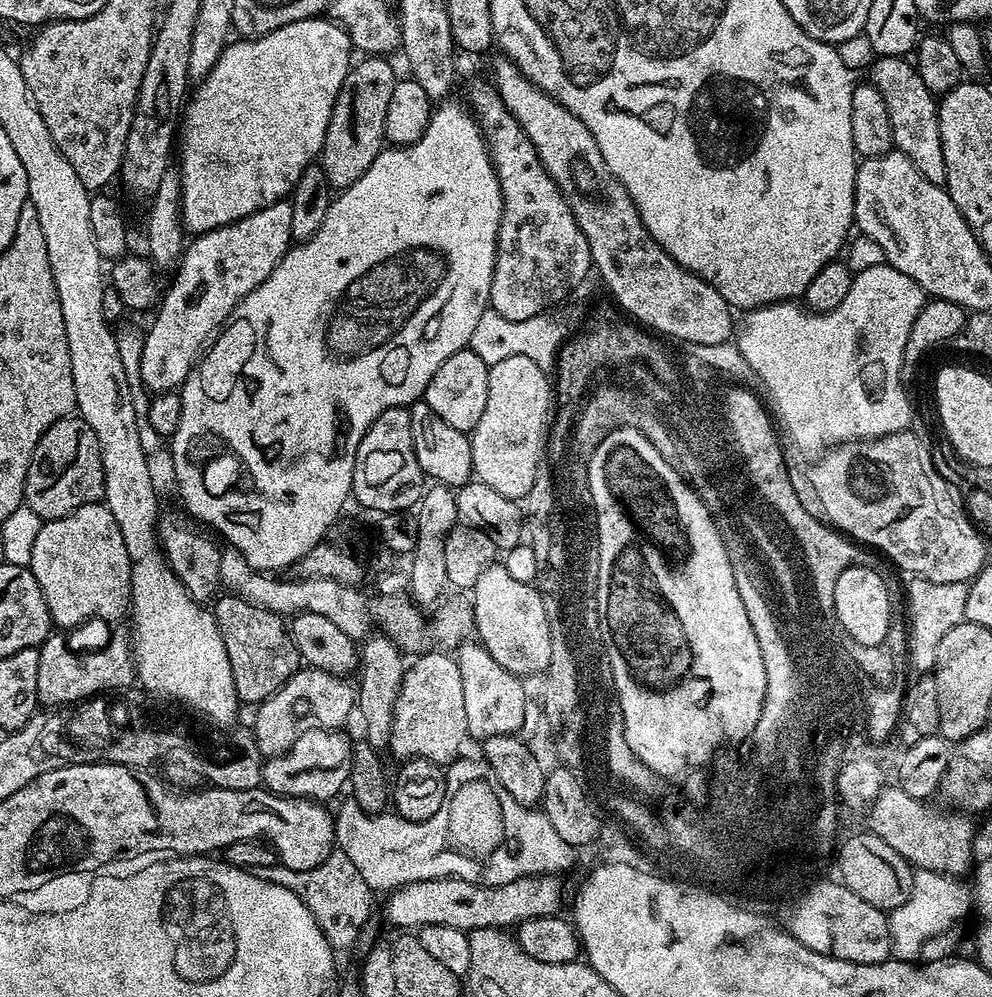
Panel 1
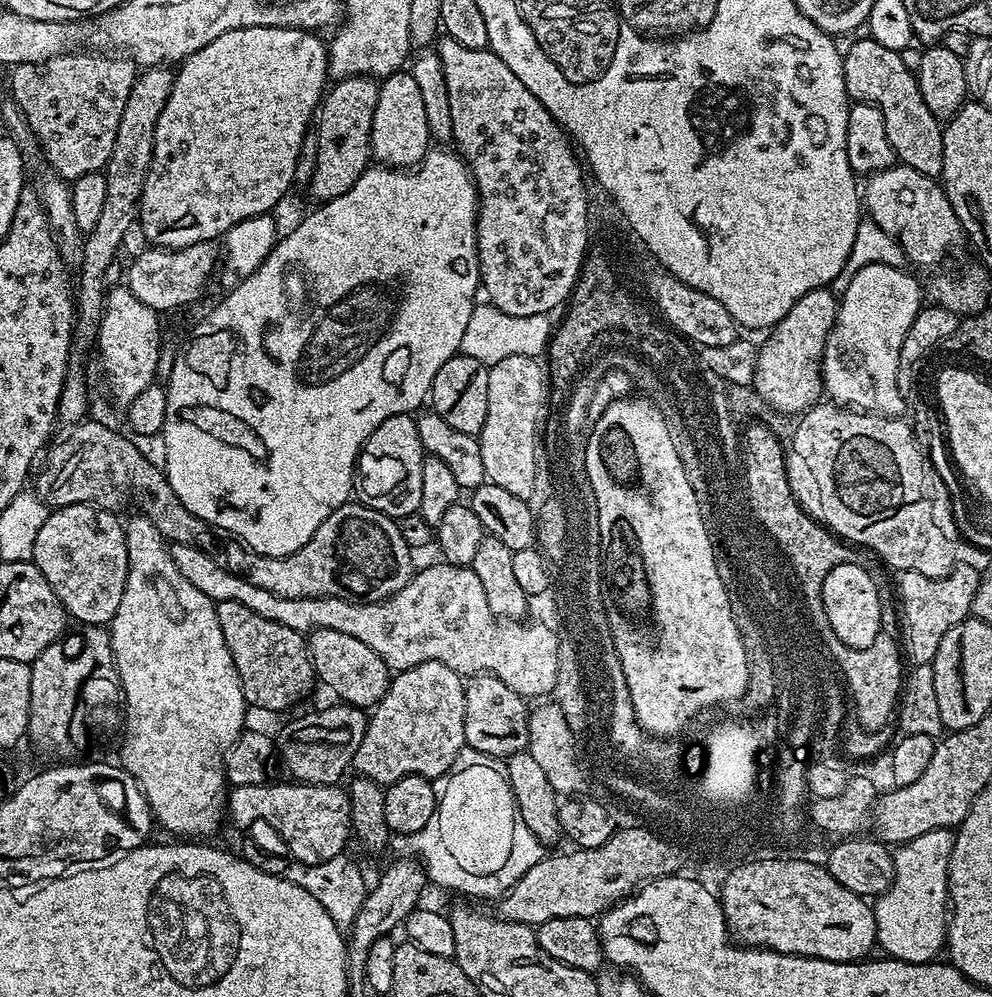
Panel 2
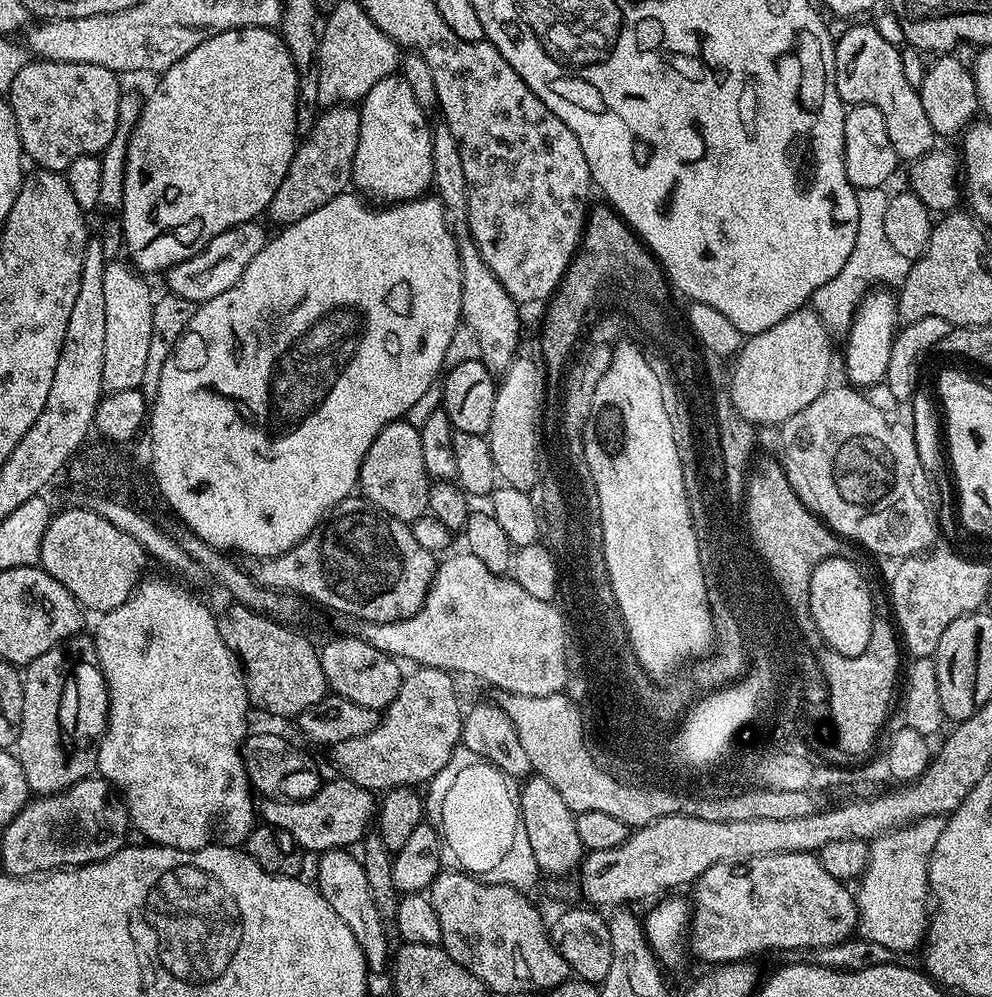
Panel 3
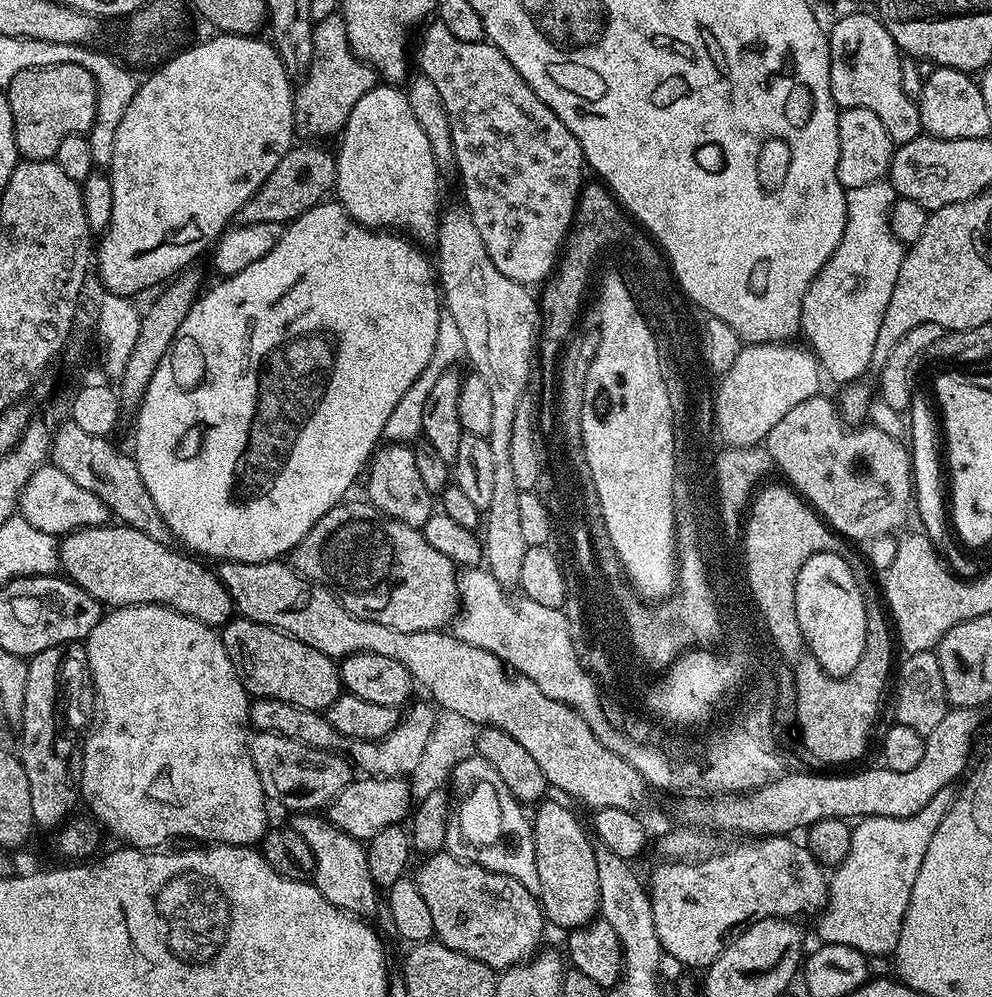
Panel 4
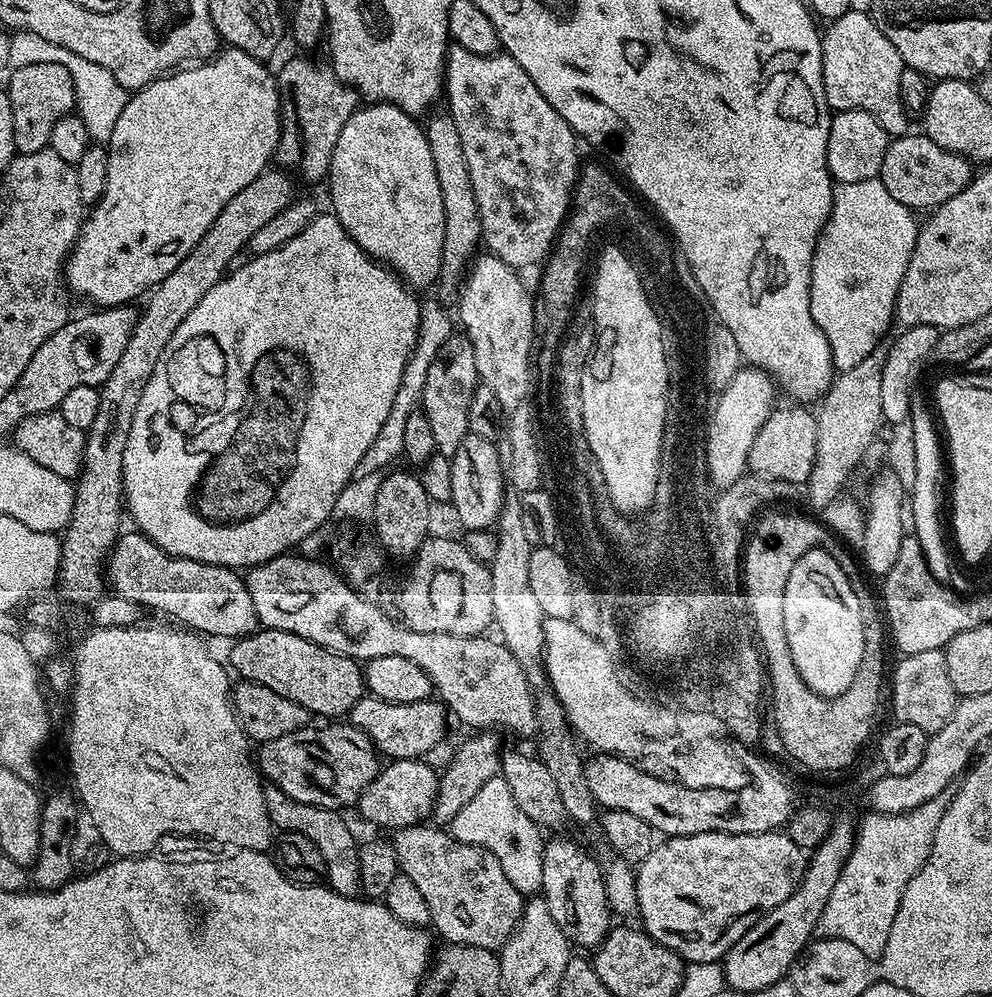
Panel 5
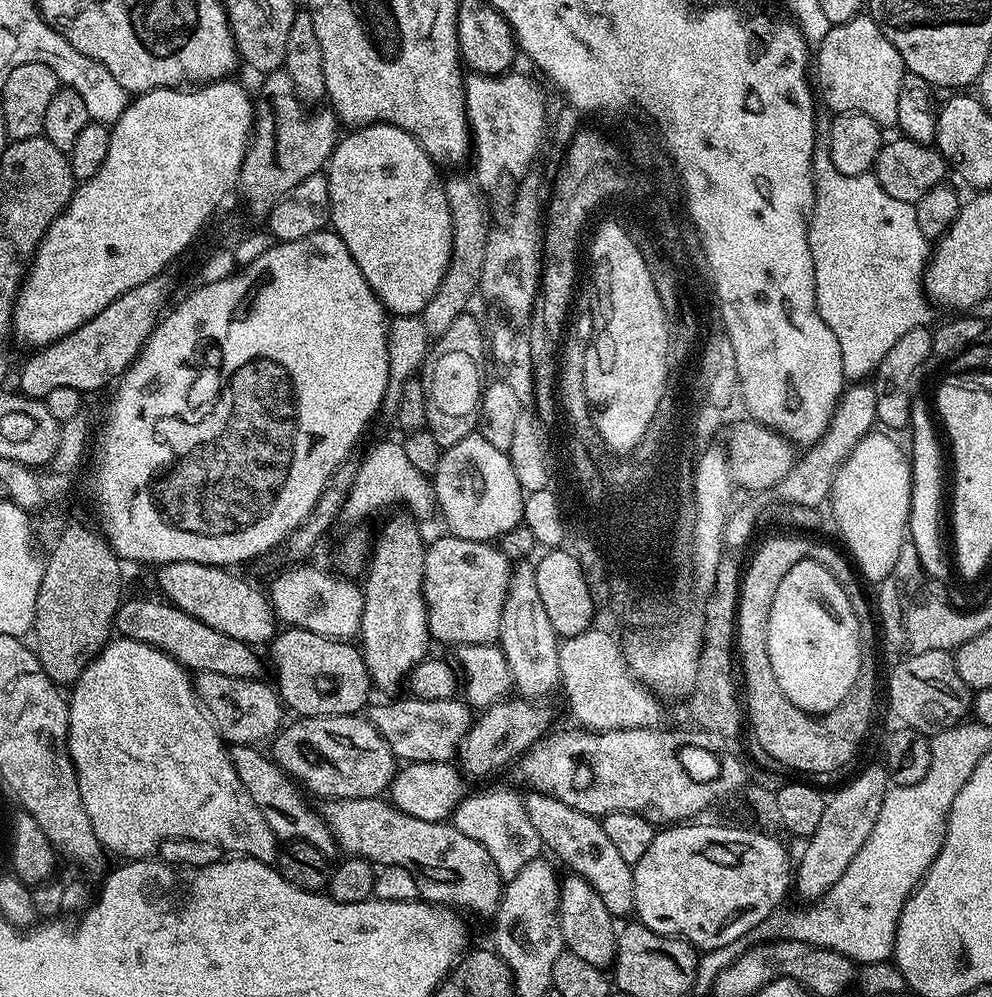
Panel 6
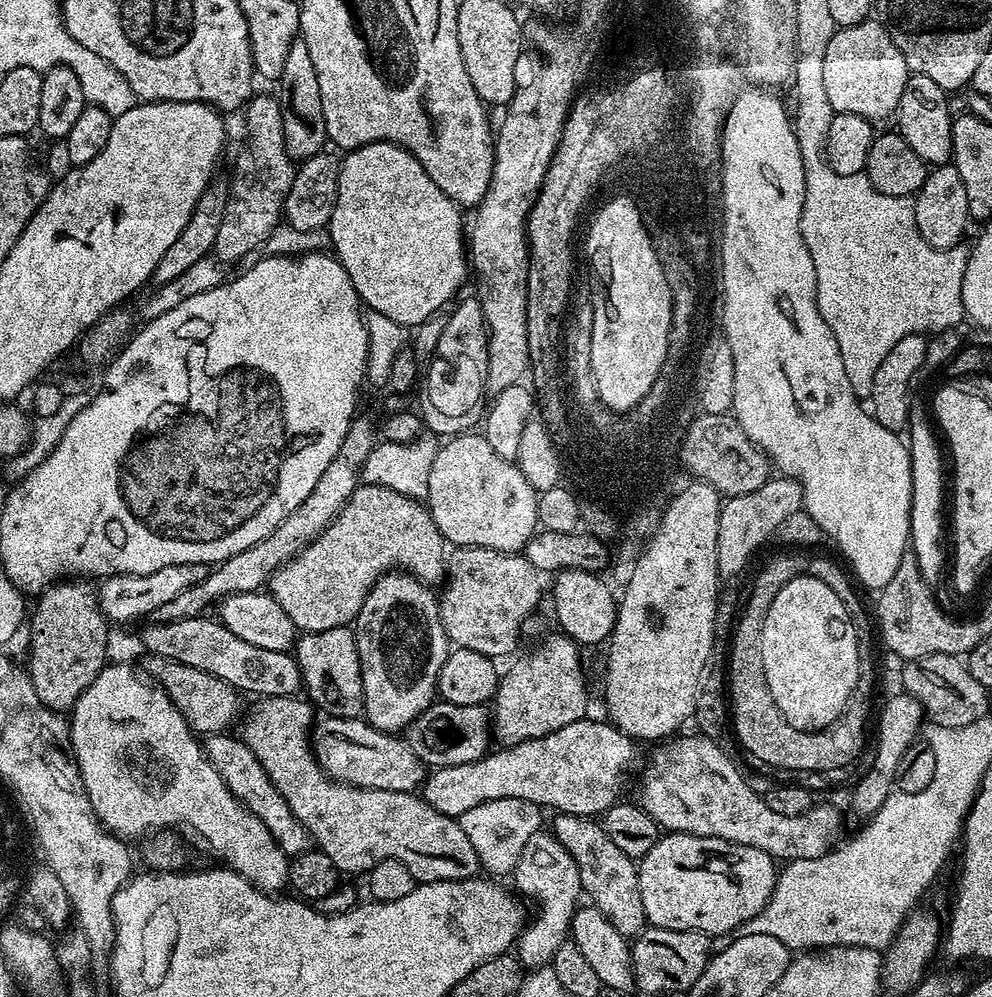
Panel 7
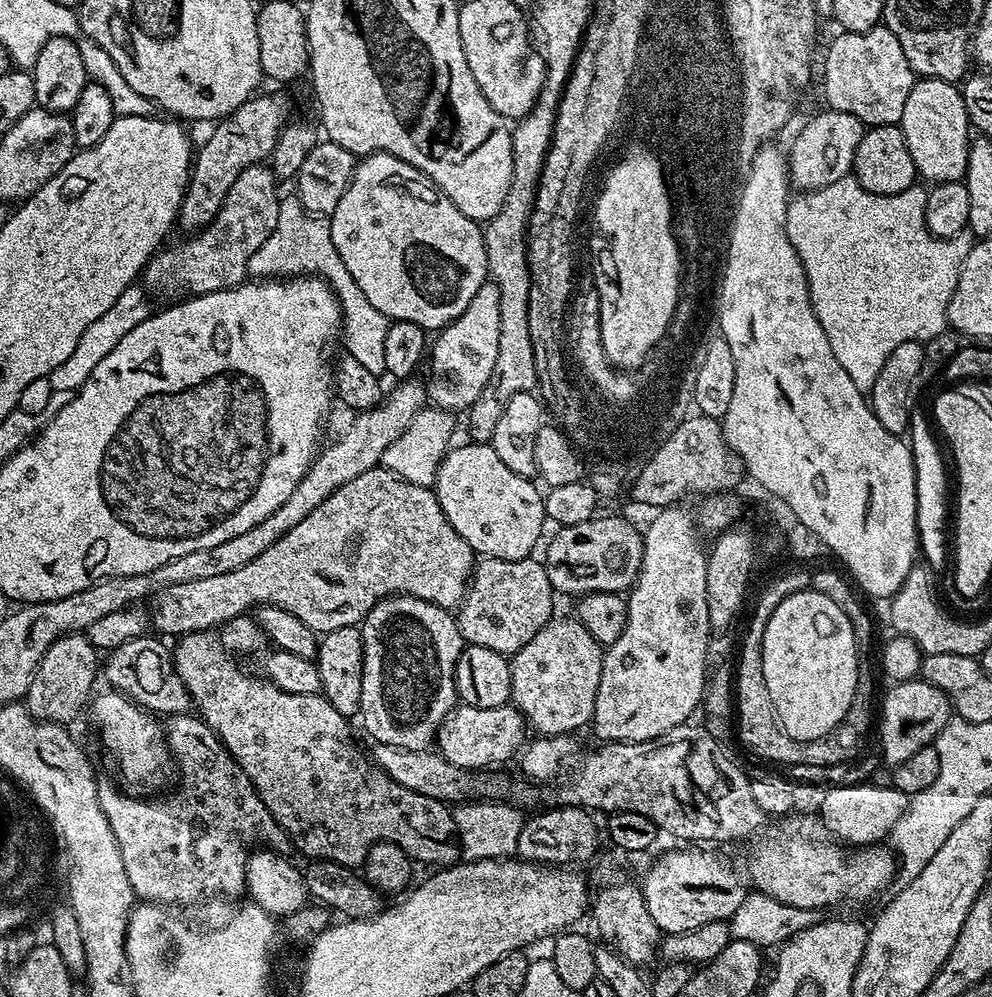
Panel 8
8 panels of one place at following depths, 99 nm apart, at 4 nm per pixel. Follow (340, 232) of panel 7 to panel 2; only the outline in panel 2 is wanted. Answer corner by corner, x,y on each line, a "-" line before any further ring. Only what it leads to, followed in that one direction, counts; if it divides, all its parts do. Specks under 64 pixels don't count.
401,70
379,81
378,106
374,106
374,122
370,130
372,160
377,165
401,170
411,169
430,151
430,137
426,126
426,109
422,93
414,83
411,71

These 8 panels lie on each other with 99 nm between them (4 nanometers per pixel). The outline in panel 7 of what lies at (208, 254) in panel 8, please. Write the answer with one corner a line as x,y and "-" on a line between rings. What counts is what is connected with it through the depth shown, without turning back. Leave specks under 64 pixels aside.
253,95
246,105
248,112
248,145
240,152
240,165
232,172
232,188
227,189
228,205
222,214
222,226
218,226
218,238
214,256
220,260
240,260
247,252
263,249
266,238
282,223
286,194
296,177
297,165
286,151
280,101
275,95

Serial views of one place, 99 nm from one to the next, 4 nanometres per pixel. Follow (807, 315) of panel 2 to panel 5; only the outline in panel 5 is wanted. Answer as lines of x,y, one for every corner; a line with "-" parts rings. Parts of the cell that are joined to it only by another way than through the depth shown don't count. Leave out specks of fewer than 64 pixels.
755,366
745,367
734,374
734,378
725,387
725,394
720,400
720,412
716,412
712,423
712,477
718,489
734,486
745,475
750,446
754,446
758,430
762,430
770,418
777,403
776,396
778,397
778,388
772,377

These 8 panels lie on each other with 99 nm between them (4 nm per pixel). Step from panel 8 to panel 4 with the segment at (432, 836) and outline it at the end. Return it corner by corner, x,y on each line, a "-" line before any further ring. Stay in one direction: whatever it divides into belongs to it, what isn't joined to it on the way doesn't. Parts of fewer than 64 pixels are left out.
451,851
433,852
420,864
420,869
414,873
414,879
418,886
418,891
422,893
422,898
426,902
426,906
430,906
430,918
434,918
434,936
441,944
445,944
450,950
454,950
458,954
466,954
470,958
474,958
478,962
482,962
486,966
490,966
494,970
503,970
506,968
515,968
517,964
523,964
537,955
538,949
541,947
540,939
544,936
544,928
546,929
546,921
544,913
540,907
540,901
537,893
526,890
526,886
522,886
522,882
518,882
514,878
510,878
506,874
498,874
492,872
488,868
484,868
481,864
459,860
456,856
451,856

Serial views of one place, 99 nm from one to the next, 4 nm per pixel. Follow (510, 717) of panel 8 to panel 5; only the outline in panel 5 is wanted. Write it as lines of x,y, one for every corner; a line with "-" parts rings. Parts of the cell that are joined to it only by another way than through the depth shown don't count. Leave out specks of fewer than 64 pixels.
365,694
352,707
350,720
370,738
377,753
389,761
419,760
445,739
444,731
448,728
449,713
439,699
429,698
418,702
395,704
382,698

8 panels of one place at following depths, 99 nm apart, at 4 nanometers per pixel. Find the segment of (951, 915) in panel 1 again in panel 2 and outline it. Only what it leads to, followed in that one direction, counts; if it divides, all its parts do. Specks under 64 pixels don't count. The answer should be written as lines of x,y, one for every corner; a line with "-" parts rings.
939,828
938,830
930,830
926,834
918,834
918,838
908,840
905,844
899,845
892,852
892,862
894,864
894,874
892,875
892,884
880,896
875,897
874,907
872,913
876,919
876,943
882,949
884,947
883,955
885,957
901,960
902,962
910,962
911,964
927,964
935,961
936,956
941,955
942,949
946,944
946,937
948,935
948,921
950,919
950,901
948,899
948,863
950,862
950,854
952,853
952,841
954,839
953,829

